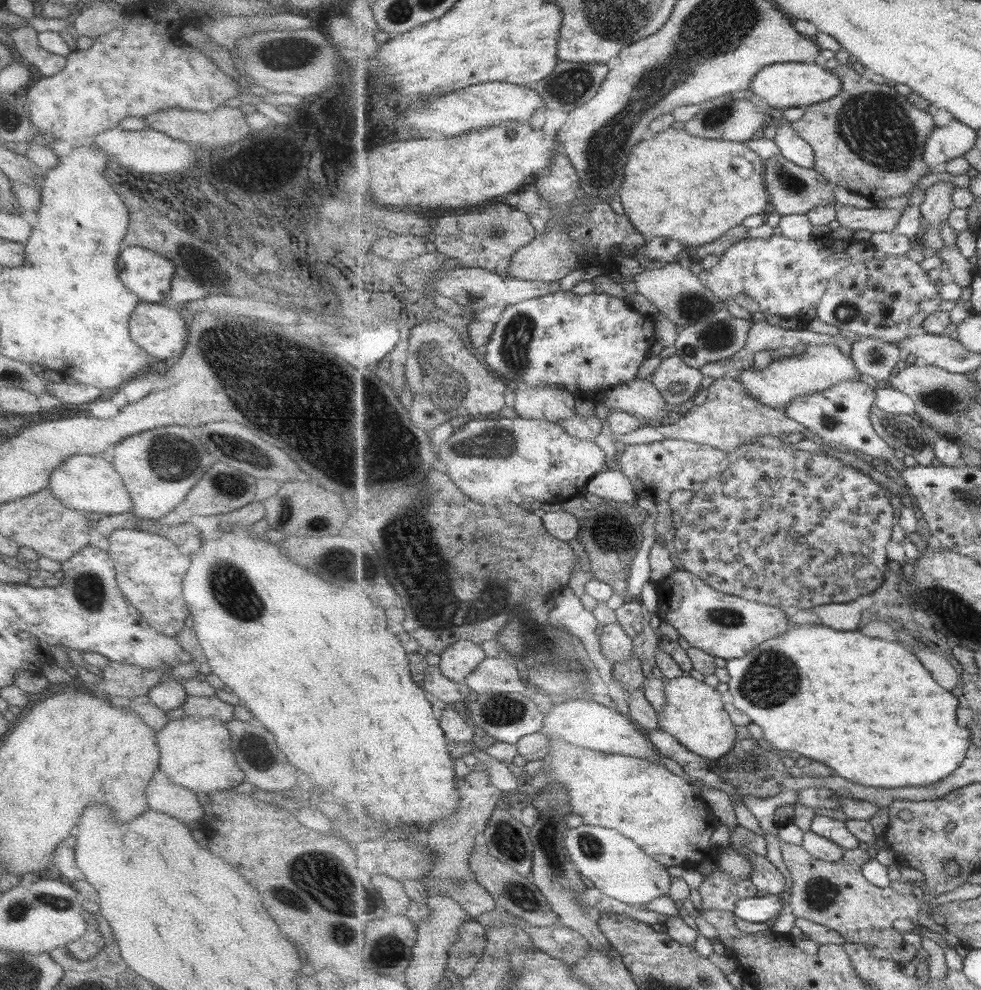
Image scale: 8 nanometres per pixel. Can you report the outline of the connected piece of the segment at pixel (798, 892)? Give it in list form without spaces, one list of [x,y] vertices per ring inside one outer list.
[[[783,841],[780,842],[780,850],[784,864],[792,877],[792,885],[786,896],[790,902],[790,910],[795,916],[795,925],[817,945],[829,943],[843,945],[849,942],[869,947],[899,948],[905,940],[903,940],[903,934],[893,928],[893,922],[899,918],[912,918],[913,923],[917,923],[924,899],[917,898],[911,892],[901,894],[891,887],[879,888],[871,884],[863,872],[864,864],[872,860],[867,850],[847,849],[839,862],[821,860],[809,853],[803,846]]]

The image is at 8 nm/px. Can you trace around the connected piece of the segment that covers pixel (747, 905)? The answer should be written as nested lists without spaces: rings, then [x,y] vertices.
[[[781,895],[746,898],[737,902],[735,914],[747,922],[767,922],[783,910],[783,899]]]

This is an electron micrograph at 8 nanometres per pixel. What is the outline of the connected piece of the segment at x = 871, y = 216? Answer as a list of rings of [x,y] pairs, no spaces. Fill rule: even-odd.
[[[837,206],[837,221],[841,227],[858,230],[889,232],[898,228],[903,210],[874,208],[857,208],[856,206]]]

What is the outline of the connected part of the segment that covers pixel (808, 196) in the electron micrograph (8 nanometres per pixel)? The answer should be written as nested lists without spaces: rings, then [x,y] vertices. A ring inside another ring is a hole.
[[[779,154],[765,161],[766,172],[764,177],[766,187],[771,196],[770,209],[779,212],[781,216],[791,214],[805,214],[819,208],[820,206],[829,206],[835,201],[835,184],[827,180],[826,176],[817,172],[813,167],[807,168],[799,166],[791,160]]]

